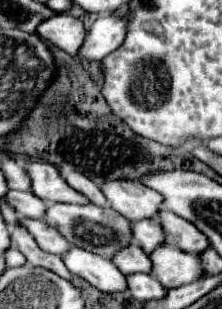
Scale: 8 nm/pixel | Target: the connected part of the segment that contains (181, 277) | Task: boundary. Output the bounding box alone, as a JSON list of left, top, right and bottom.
[149,244,203,288]

